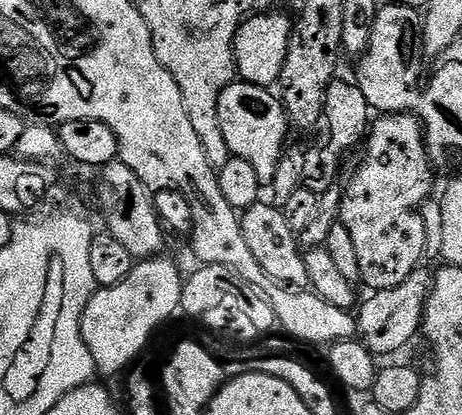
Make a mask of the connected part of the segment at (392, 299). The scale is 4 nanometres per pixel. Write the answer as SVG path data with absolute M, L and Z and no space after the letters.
M419 267L414 270L400 287L391 289L375 289L369 294L370 298L363 300L356 309L358 322L357 336L363 345L369 347L375 355L381 353L398 353L414 336L423 332L422 316L426 310L426 301L430 298L432 288L431 270Z

